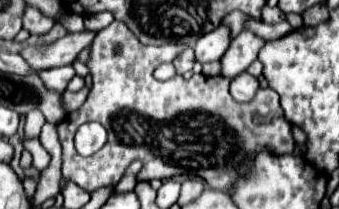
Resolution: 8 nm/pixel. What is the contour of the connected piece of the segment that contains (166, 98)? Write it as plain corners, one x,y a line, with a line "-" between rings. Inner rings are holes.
114,21
106,29
96,33
96,39
92,41
90,61
88,69
92,73
94,85
90,89
88,99
80,109
66,115
56,127
62,143
62,175
76,185
96,191
100,187
116,185
132,161
140,161
142,169
138,173
140,181
150,179
170,179
176,175
196,175
206,181
210,189
232,193
236,187
236,181
250,173
254,159
264,149
276,155
288,155
294,153
296,141
292,135
292,125
284,119
280,99
276,91
272,89
260,89
256,97
250,103
238,103
228,93
228,79
226,77
204,77
204,75
192,75
190,79
182,79
180,75
168,79
168,81
156,81
152,77
154,69
160,63
172,63
178,53
182,53
186,45
142,45
134,33
120,21
-
98,121
108,131
106,145
92,157
80,157
74,149
74,133
82,123

